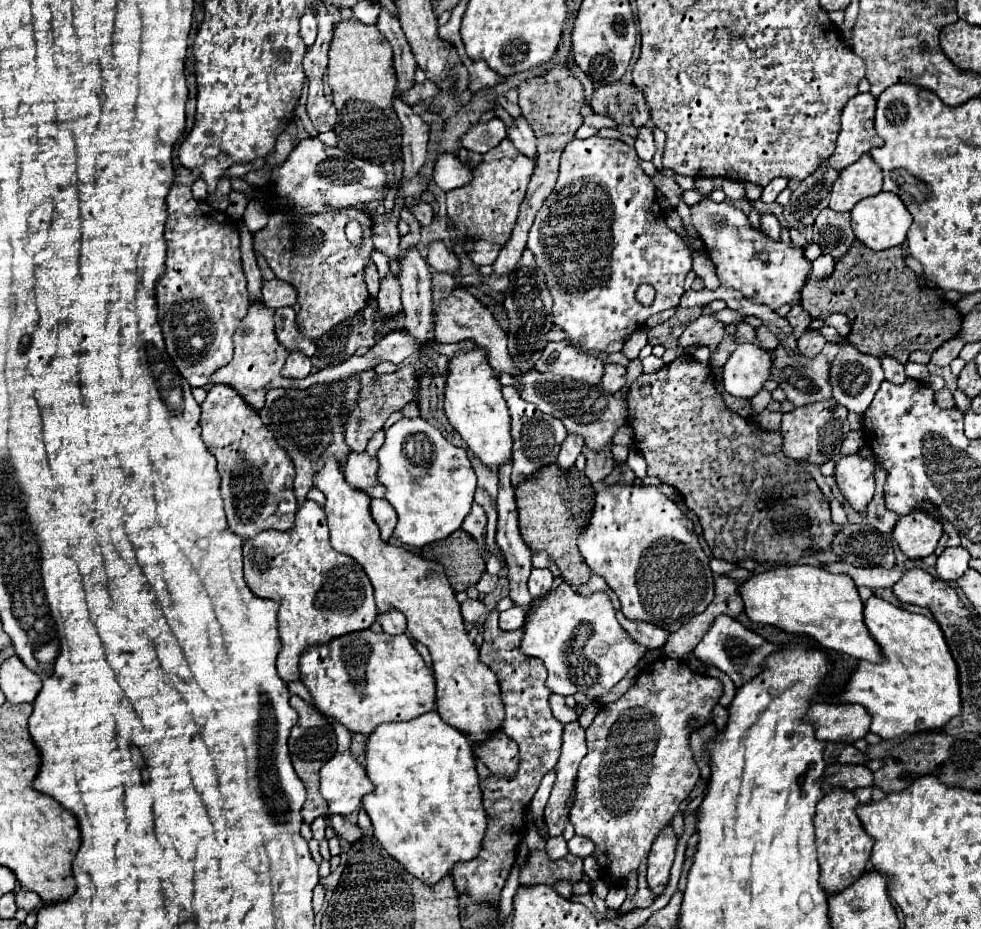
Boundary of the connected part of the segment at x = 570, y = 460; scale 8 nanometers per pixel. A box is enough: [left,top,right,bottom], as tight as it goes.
[557,433,583,469]

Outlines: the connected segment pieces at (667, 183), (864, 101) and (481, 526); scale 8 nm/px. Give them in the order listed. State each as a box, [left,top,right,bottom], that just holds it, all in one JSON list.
[[653,173,683,207],[829,93,883,171],[461,503,487,549]]

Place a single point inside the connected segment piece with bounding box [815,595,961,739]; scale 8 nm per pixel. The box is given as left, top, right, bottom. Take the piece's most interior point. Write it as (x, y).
(915, 688)

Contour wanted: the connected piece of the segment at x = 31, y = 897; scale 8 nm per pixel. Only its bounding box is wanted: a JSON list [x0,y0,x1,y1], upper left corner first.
[15,889,41,911]

